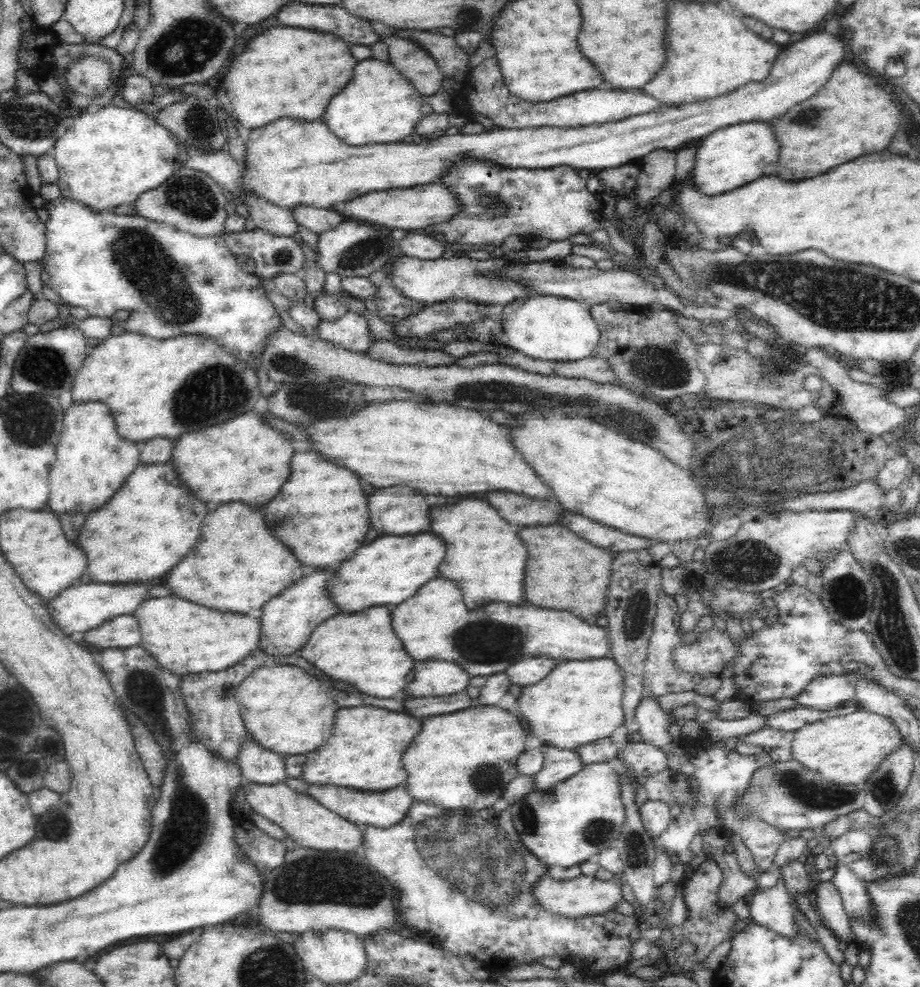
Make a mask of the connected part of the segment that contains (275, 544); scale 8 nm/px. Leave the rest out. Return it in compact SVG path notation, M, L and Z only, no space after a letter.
M242 502L226 503L206 515L206 520L202 522L202 534L196 541L196 546L164 577L163 583L172 595L191 603L202 604L211 610L242 615L253 614L258 613L265 602L268 603L270 599L281 595L286 588L304 576L302 564L298 564L296 556L288 548L284 548L284 544L276 536L270 536L270 528L262 524L262 512L252 508Z

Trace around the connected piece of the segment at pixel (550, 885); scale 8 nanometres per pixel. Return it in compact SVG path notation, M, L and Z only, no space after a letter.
M580 874L572 879L556 880L551 875L542 875L540 882L533 887L533 896L540 901L543 909L550 913L560 913L565 917L602 916L613 910L614 905L622 901L618 875L611 880L597 880L593 876Z

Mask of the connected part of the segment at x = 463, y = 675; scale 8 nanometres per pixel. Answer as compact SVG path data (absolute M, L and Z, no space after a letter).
M416 661L413 668L414 679L402 692L411 698L446 696L463 691L470 684L471 676L452 661Z

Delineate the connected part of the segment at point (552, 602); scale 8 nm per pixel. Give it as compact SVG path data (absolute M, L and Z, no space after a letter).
M559 524L534 525L522 528L518 534L528 546L524 576L524 596L528 602L542 608L568 610L582 619L604 613L612 574L610 550L592 546L591 542Z

